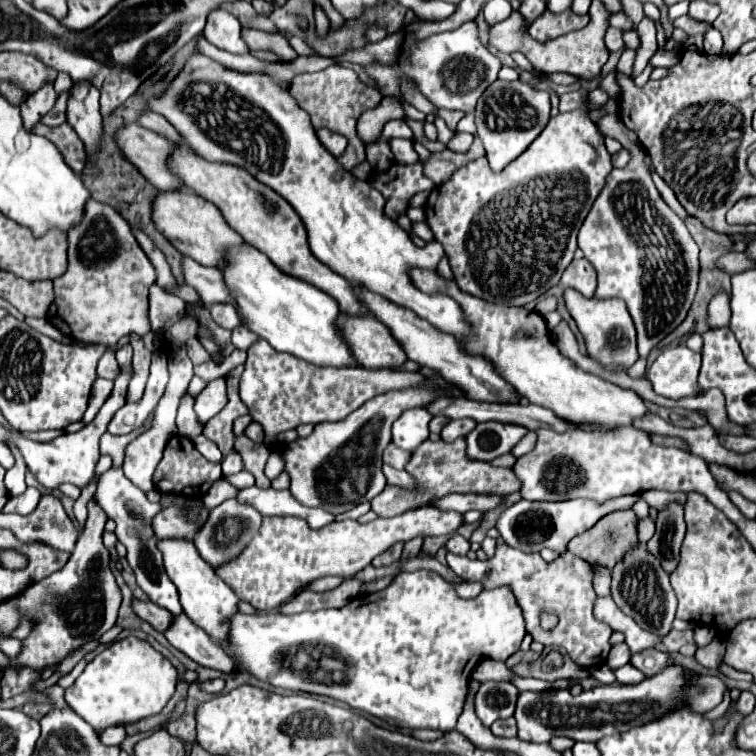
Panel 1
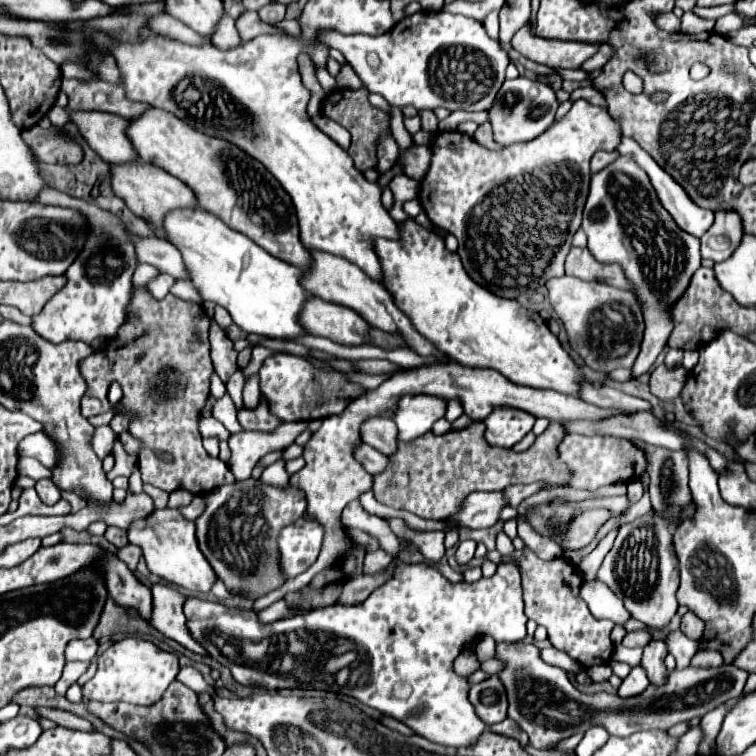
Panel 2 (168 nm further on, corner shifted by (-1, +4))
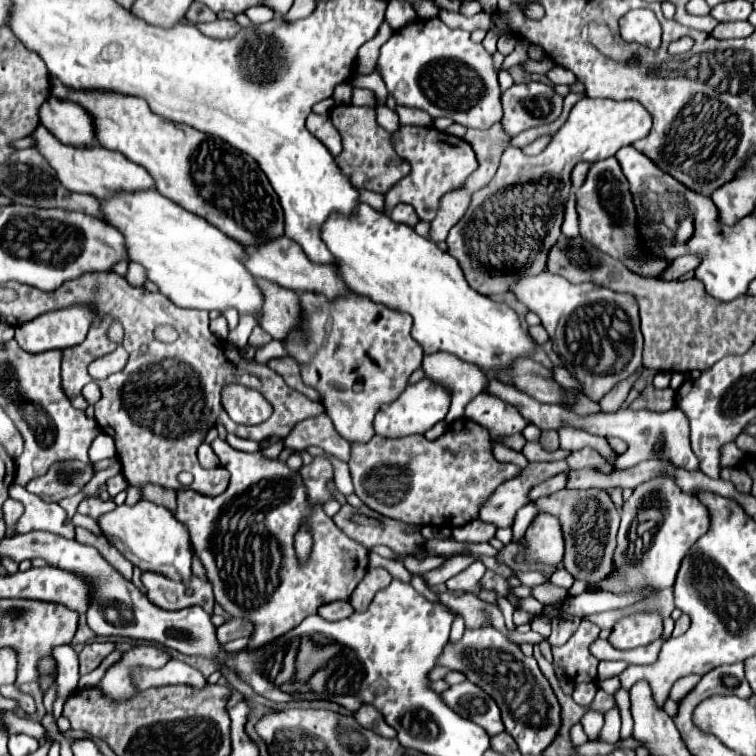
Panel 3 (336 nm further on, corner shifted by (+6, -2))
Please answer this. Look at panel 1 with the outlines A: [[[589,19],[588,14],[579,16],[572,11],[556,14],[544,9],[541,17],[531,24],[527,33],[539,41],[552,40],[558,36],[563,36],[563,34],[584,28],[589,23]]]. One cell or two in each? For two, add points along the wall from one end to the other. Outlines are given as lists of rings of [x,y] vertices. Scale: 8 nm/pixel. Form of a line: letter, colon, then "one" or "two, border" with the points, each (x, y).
A: one

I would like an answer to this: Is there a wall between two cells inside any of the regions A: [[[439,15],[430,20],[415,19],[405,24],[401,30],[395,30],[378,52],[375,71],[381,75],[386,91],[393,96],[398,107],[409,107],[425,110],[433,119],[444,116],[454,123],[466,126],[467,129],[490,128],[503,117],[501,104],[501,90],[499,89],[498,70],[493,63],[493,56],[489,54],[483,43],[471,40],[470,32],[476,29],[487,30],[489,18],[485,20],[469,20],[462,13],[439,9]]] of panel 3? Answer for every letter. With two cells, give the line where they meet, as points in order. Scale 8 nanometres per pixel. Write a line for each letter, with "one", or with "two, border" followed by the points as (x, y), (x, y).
A: two, border (438, 16), (449, 26), (465, 29), (469, 33)

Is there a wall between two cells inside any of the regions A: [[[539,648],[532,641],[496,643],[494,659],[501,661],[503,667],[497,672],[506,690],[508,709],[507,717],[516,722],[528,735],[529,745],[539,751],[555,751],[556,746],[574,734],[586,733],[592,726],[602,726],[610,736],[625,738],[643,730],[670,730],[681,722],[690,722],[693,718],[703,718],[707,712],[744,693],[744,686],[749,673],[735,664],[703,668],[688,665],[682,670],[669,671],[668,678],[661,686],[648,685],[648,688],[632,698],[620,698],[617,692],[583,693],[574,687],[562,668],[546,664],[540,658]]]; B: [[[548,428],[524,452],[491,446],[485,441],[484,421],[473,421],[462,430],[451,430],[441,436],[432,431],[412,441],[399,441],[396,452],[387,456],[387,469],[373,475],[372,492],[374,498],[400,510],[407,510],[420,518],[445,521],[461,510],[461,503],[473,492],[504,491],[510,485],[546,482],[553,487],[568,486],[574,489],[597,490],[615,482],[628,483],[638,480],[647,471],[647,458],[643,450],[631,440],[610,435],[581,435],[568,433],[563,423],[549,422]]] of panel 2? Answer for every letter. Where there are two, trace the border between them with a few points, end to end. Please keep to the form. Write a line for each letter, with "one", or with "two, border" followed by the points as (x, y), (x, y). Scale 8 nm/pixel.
A: one
B: two, border (568, 433), (557, 447), (559, 457), (568, 466), (572, 474), (566, 485)

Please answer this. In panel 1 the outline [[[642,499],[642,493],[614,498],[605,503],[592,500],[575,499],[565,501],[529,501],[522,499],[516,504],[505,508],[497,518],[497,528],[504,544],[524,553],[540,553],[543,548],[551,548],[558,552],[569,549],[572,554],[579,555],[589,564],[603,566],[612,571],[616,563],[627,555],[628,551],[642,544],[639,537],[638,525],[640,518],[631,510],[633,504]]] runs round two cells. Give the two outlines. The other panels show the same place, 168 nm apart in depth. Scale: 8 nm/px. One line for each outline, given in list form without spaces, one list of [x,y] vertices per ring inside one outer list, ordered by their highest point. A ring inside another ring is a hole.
[[[642,493],[614,498],[605,503],[592,500],[575,499],[565,501],[529,501],[522,499],[505,508],[497,518],[497,528],[504,544],[524,553],[540,553],[543,548],[551,548],[558,552],[568,549],[570,540],[582,534],[599,521],[600,518],[613,511],[631,509],[633,504],[642,499]]]
[[[631,509],[610,512],[595,522],[591,528],[573,537],[568,543],[568,549],[572,554],[584,558],[589,564],[603,566],[603,568],[612,571],[616,563],[620,562],[620,559],[624,558],[628,551],[642,544],[638,525],[640,525],[640,518]]]

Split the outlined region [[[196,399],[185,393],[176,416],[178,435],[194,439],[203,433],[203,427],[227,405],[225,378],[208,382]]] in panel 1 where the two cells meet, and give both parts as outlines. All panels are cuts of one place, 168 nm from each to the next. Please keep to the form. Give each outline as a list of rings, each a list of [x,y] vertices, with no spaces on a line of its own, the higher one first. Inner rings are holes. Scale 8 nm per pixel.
[[[217,378],[208,383],[194,399],[194,411],[199,425],[207,424],[207,421],[221,412],[228,401],[225,378]]]
[[[185,393],[176,416],[178,435],[194,439],[199,434],[203,433],[204,425],[199,425],[197,415],[194,411],[194,398]]]

